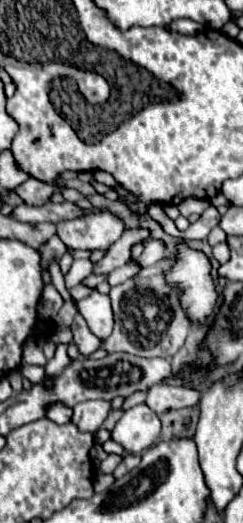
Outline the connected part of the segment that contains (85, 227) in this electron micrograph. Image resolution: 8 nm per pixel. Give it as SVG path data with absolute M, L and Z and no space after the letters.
M97 212L57 224L57 236L73 250L107 250L123 232L123 220L111 212Z

